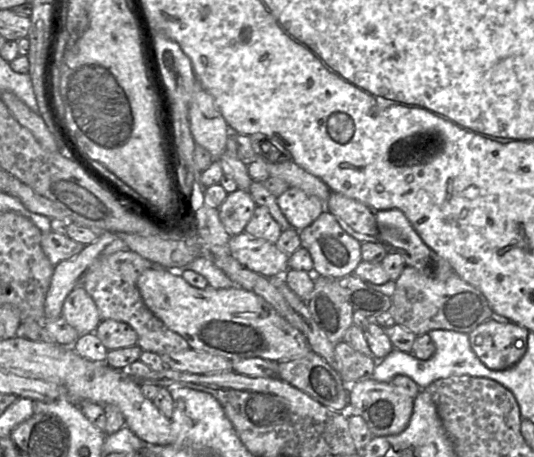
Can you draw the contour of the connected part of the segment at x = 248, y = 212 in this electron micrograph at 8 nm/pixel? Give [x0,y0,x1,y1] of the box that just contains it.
[218,189,256,236]

